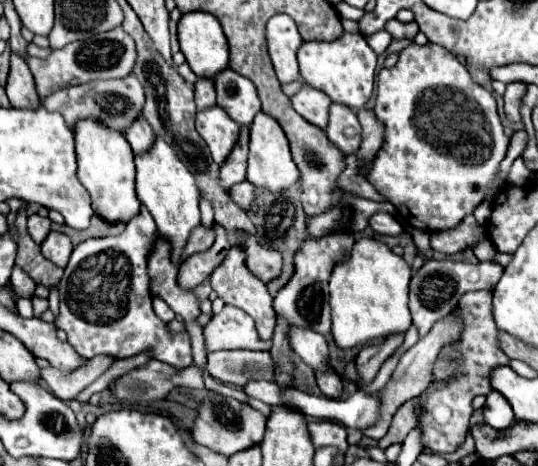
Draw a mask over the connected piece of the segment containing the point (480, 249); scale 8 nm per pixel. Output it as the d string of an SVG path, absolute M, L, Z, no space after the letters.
M484 240L482 244L478 244L474 248L474 254L478 260L492 260L494 254L496 254L496 248L492 248L492 242L490 240Z

